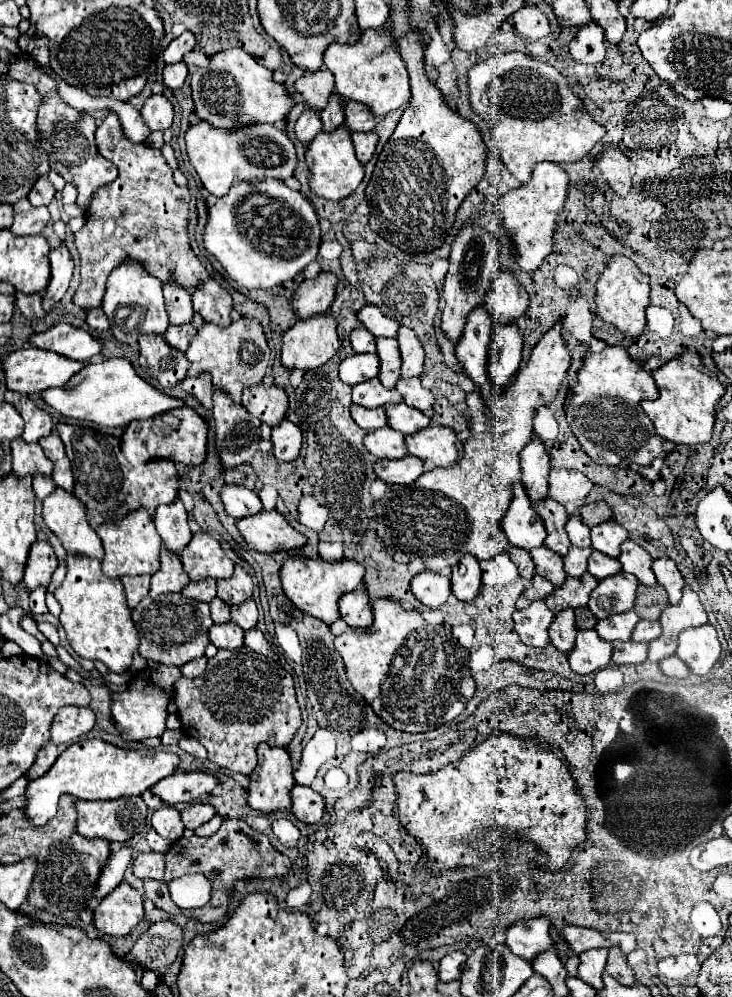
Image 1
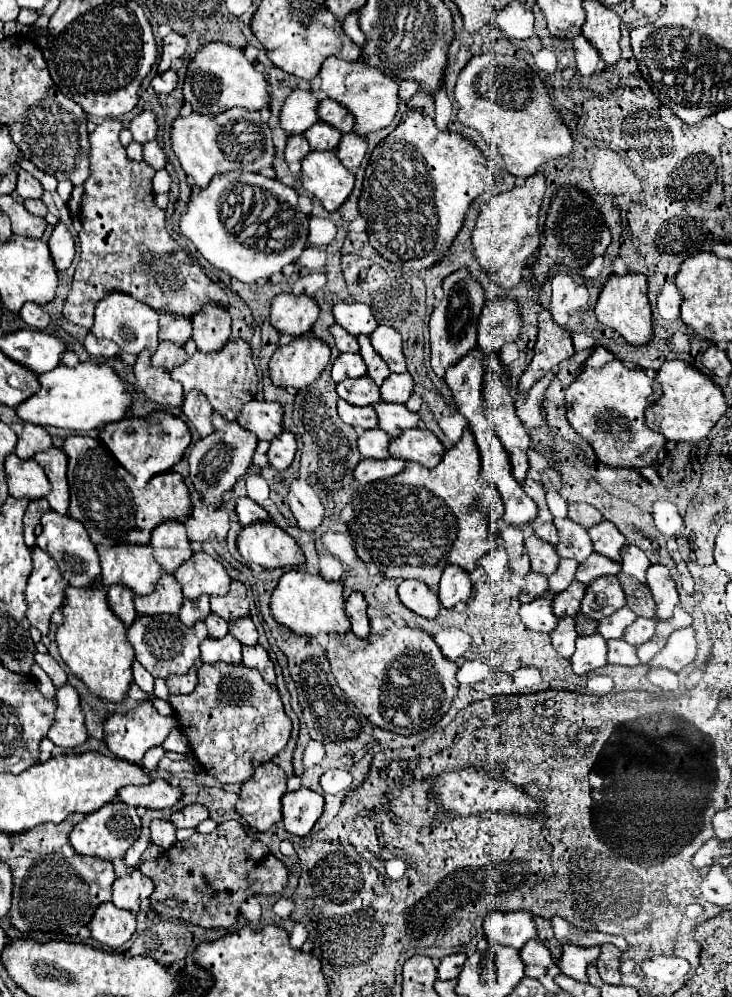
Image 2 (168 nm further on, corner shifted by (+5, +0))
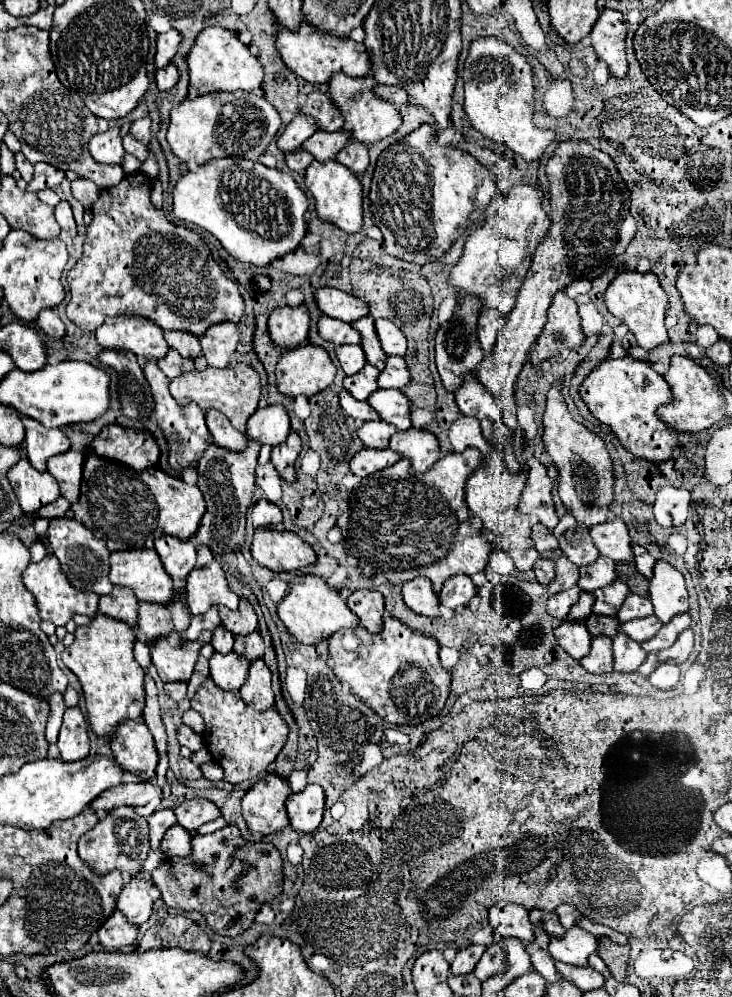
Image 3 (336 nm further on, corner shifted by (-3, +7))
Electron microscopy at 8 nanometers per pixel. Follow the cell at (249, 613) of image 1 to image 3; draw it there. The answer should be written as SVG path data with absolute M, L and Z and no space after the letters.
M258 630L252 632L250 636L234 636L234 652L248 662L262 658L264 656L264 642L262 642Z

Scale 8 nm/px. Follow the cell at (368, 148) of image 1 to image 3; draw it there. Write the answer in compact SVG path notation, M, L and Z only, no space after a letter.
M352 140L338 152L336 162L344 164L356 176L362 176L368 168L368 148L364 144L354 144Z

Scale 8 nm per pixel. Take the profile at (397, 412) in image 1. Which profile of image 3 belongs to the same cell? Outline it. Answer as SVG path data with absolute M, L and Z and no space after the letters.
M376 390L370 398L368 404L378 412L378 416L394 424L398 430L408 430L410 428L410 410L408 410L408 398L400 390Z

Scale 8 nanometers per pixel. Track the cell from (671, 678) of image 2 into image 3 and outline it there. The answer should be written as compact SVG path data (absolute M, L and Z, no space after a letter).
M660 664L652 674L650 674L650 682L658 688L658 690L670 690L672 686L676 686L680 676L680 668L674 664Z

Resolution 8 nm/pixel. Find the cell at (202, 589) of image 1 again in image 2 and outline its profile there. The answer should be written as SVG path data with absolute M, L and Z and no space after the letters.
M200 595L198 599L184 599L180 609L180 621L188 627L192 627L196 621L202 621L210 615L210 603L208 595Z

